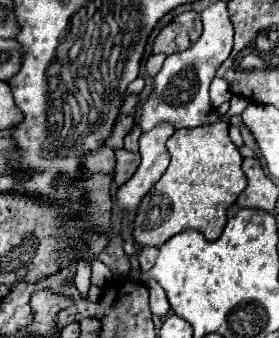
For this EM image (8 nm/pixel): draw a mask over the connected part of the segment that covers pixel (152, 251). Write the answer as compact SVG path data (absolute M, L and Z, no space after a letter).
M147 247L141 249L138 258L141 271L146 272L150 270L155 264L157 255L158 255L158 249L155 247Z

